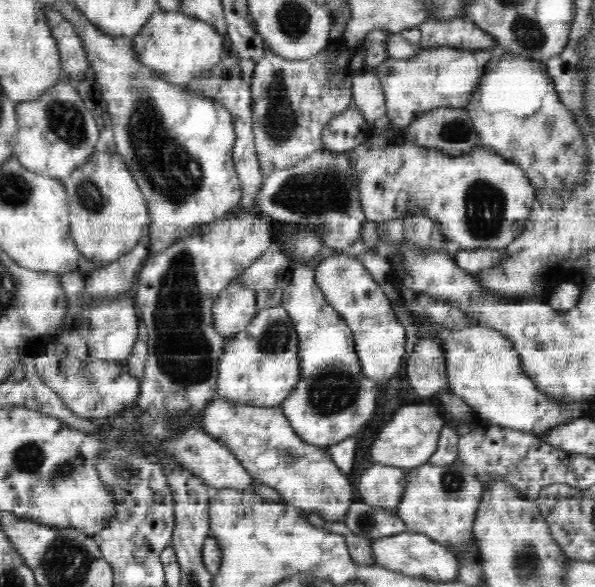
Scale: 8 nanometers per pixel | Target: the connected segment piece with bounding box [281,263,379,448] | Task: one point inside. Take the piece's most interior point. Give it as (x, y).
(333, 400)

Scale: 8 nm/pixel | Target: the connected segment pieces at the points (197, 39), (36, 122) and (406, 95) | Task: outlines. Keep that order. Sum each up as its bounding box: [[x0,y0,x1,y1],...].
[[134,8,225,87],[13,79,99,181],[374,47,493,130]]

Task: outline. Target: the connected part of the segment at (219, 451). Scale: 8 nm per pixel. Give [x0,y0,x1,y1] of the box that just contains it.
[166,427,261,491]

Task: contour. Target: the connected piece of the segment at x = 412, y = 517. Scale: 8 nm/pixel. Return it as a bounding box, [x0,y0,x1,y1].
[395,461,485,556]

